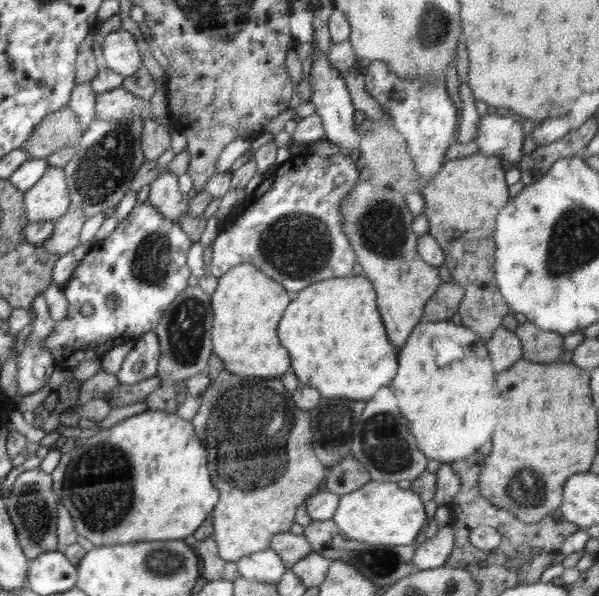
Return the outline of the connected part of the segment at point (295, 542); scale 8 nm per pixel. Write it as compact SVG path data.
M290 531L275 534L270 548L275 551L276 555L279 555L286 569L313 552L311 544L303 534L296 535Z

